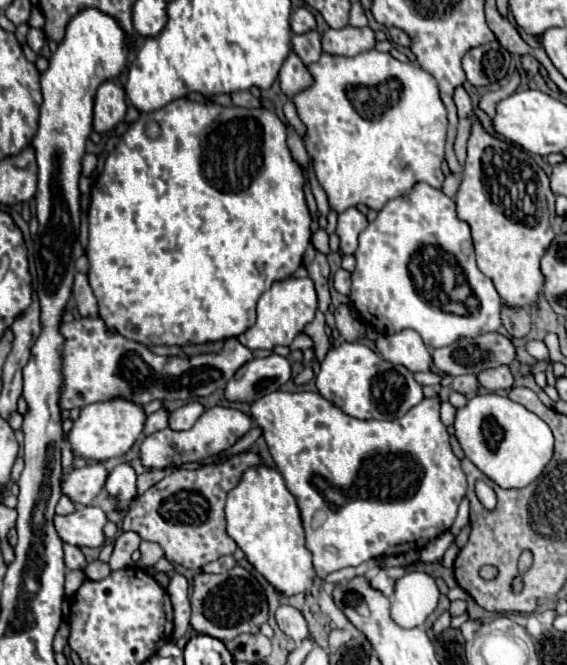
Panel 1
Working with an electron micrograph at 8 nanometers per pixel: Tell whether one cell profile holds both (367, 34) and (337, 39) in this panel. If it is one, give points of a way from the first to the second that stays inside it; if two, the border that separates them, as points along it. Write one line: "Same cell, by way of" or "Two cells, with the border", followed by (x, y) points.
Same cell, by way of (358, 39)

